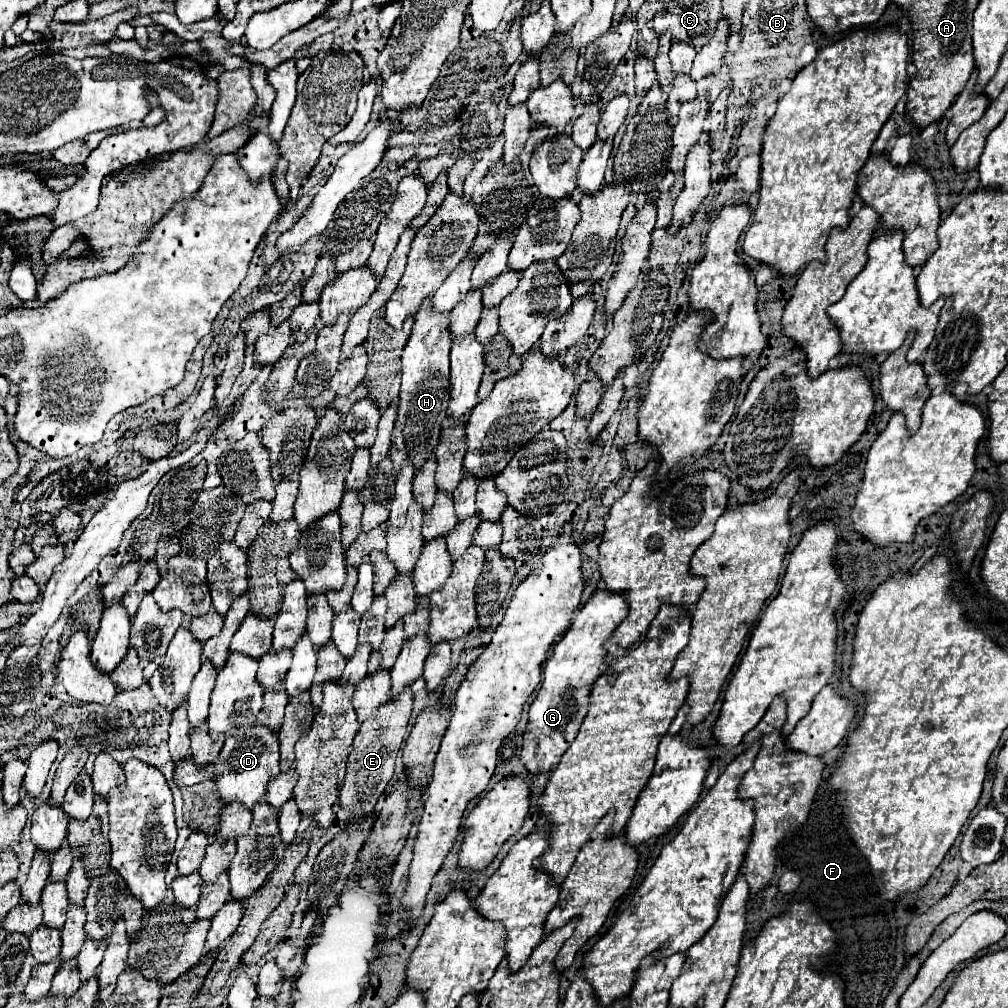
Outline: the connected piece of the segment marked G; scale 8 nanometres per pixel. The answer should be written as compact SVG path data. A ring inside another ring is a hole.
M597 588L581 606L565 636L555 644L543 670L543 682L529 706L529 722L523 734L521 762L529 772L549 772L559 764L565 750L573 744L579 726L587 714L589 696L595 680L603 674L607 650L603 644L613 636L627 616L627 592L609 592Z

